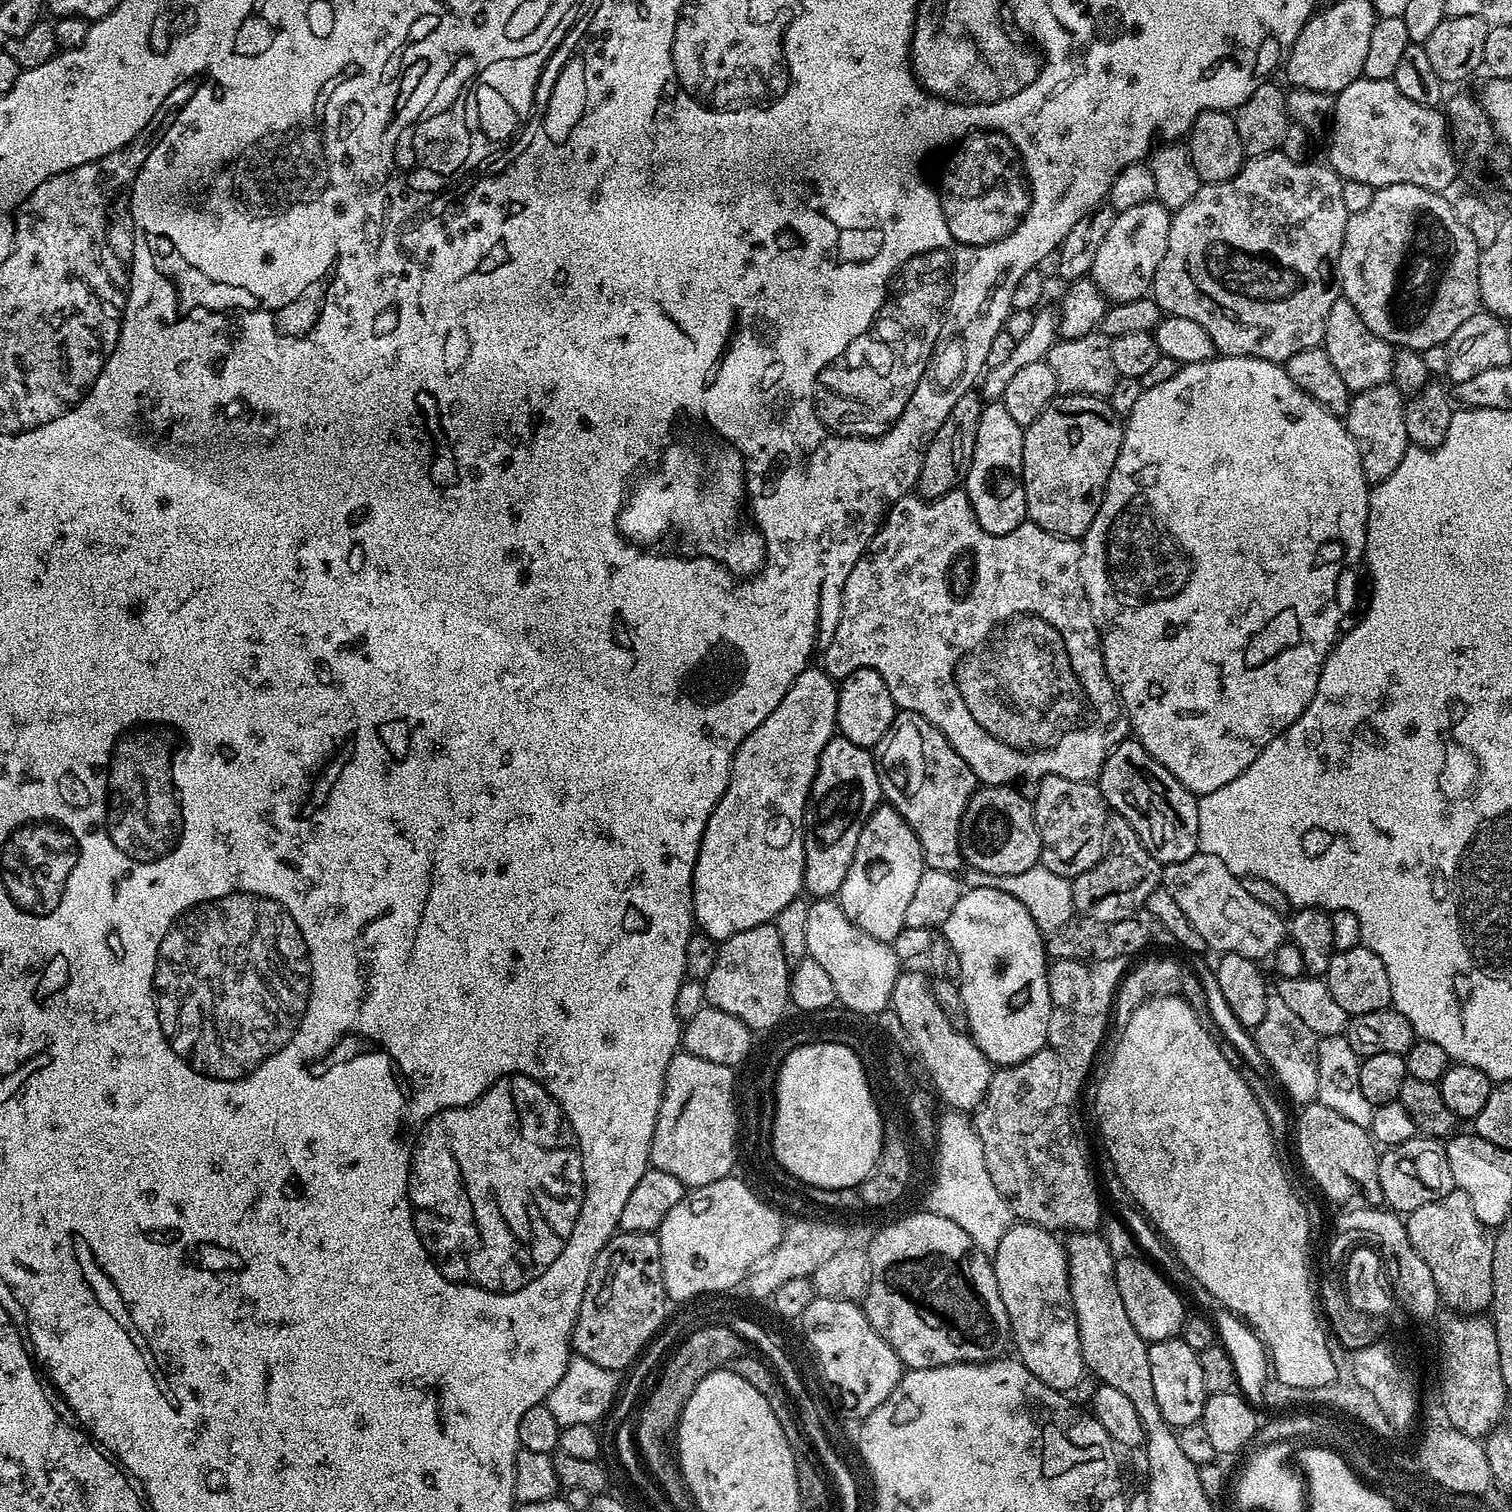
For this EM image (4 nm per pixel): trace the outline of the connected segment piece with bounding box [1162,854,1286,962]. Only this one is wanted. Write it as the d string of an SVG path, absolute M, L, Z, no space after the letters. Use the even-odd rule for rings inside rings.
M1197 854L1167 865L1162 872L1162 884L1174 902L1182 906L1182 914L1186 914L1190 926L1202 934L1205 945L1216 954L1233 952L1260 962L1263 956L1271 957L1276 948L1285 943L1285 917L1250 898L1241 877L1234 875L1216 856Z

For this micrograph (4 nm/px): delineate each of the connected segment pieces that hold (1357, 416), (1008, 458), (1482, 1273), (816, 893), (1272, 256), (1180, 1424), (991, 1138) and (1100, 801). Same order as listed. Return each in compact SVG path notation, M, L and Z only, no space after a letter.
M1392 382L1362 390L1349 399L1346 427L1360 451L1362 470L1369 485L1375 486L1390 478L1409 450L1404 406L1405 401Z
M988 402L981 407L978 422L978 438L974 442L972 465L968 468L966 491L968 501L983 532L991 536L1010 534L1019 524L1025 523L1028 507L1024 497L1022 475L1022 446L1024 428L1010 418L1003 403Z
M1454 1190L1438 1202L1418 1206L1418 1210L1407 1213L1406 1227L1408 1232L1422 1230L1420 1238L1408 1234L1408 1240L1411 1244L1420 1242L1425 1248L1420 1257L1425 1262L1430 1262L1430 1266L1434 1266L1430 1268L1434 1270L1434 1286L1441 1301L1445 1305L1449 1304L1454 1310L1453 1313L1480 1314L1478 1312L1483 1308L1485 1311L1486 1306L1491 1305L1492 1240L1486 1228L1475 1216L1471 1200L1466 1193Z
M833 736L830 742L826 742L820 755L812 791L808 793L808 809L804 811L804 892L809 897L832 898L839 893L858 846L858 834L862 834L862 826L866 826L870 814L881 800L875 755L869 749L850 742L845 736Z
M1277 150L1264 156L1245 159L1240 172L1234 174L1234 178L1217 184L1201 183L1196 196L1174 212L1166 254L1154 274L1150 296L1160 307L1161 313L1190 318L1198 322L1198 326L1202 326L1206 334L1210 334L1217 351L1225 356L1253 356L1259 360L1269 360L1272 364L1283 365L1284 361L1302 350L1321 347L1326 334L1326 318L1330 318L1330 306L1334 306L1338 298L1336 260L1342 250L1342 238L1346 232L1349 212L1342 202L1341 177L1323 163L1322 165L1312 163L1290 162L1290 158L1286 158L1283 152Z
M1182 1338L1159 1340L1148 1344L1150 1379L1154 1382L1154 1398L1158 1398L1158 1410L1165 1424L1179 1430L1197 1423L1204 1412L1209 1391L1204 1386L1200 1353L1190 1350Z
M1047 1046L1022 1062L997 1067L984 1103L974 1113L974 1129L981 1140L989 1180L1009 1204L1017 1221L1049 1230L1072 1228L1068 1230L1073 1233L1096 1232L1100 1224L1100 1192L1096 1189L1088 1152L1076 1137L1072 1112L1064 1105L1063 1074L1061 1057L1055 1056Z
M1041 776L1036 788L1036 800L1031 801L1040 835L1040 864L1046 871L1063 876L1071 882L1086 874L1100 861L1104 853L1104 831L1110 809L1095 783L1071 780L1061 776Z

